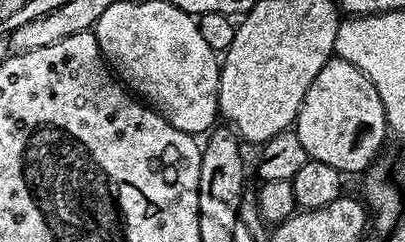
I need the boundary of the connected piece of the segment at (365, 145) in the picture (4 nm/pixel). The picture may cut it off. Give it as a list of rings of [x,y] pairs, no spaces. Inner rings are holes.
[[[331,57],[316,73],[316,81],[308,85],[298,110],[296,130],[309,158],[324,161],[324,165],[343,173],[365,172],[377,160],[374,158],[388,136],[386,110],[376,85],[356,65],[337,57]]]

